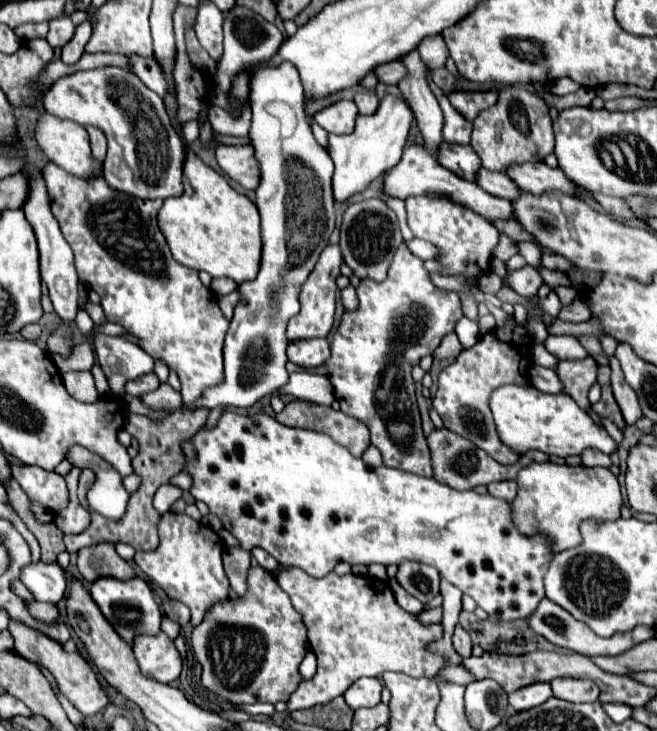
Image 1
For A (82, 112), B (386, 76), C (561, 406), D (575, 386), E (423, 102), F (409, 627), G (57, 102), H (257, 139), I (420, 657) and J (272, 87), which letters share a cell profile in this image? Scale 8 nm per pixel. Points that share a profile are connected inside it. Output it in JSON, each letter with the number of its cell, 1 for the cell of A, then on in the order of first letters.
{"A":1,"B":2,"C":3,"D":4,"E":5,"F":6,"G":1,"H":7,"I":6,"J":7}

